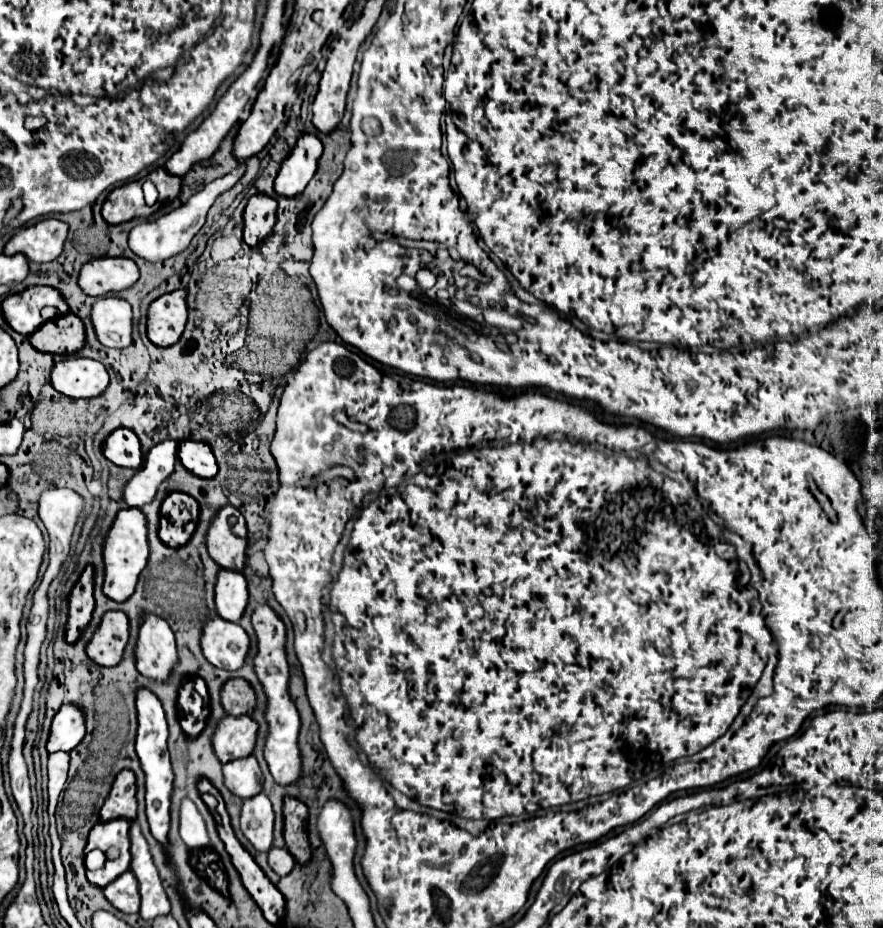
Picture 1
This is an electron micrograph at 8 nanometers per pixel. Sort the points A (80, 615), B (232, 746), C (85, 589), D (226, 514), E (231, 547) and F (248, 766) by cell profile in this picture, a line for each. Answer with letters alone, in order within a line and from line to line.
A C
B
D E
F

